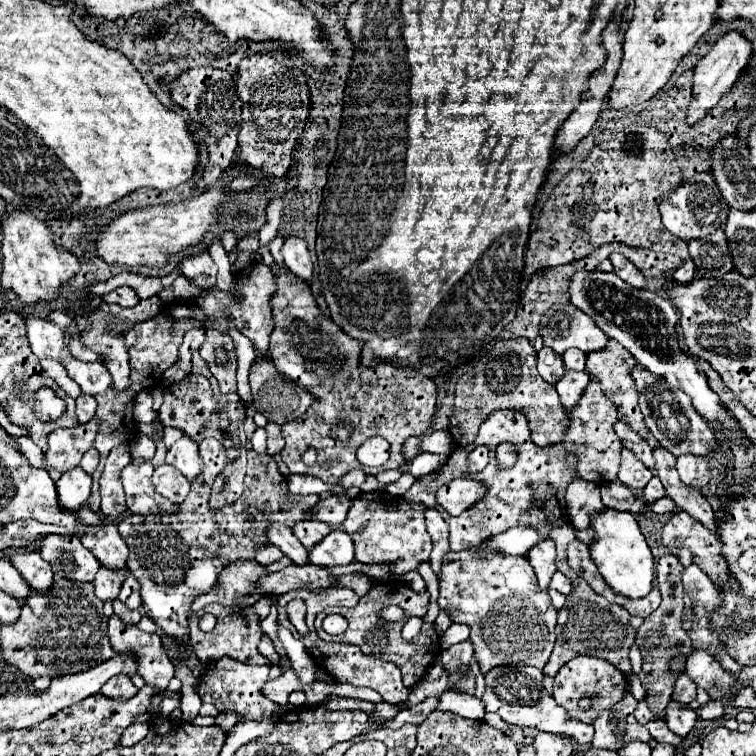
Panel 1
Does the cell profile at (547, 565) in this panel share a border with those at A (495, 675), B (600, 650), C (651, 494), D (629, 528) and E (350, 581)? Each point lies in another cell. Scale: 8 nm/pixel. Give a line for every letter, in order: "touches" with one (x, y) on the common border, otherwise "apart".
A: apart
B: touches (556, 551)
C: apart
D: apart
E: apart

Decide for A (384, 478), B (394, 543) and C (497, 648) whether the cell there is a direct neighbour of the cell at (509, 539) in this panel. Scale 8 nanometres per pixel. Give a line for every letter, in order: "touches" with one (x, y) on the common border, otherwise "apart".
A: apart
B: apart
C: touches (502, 551)

